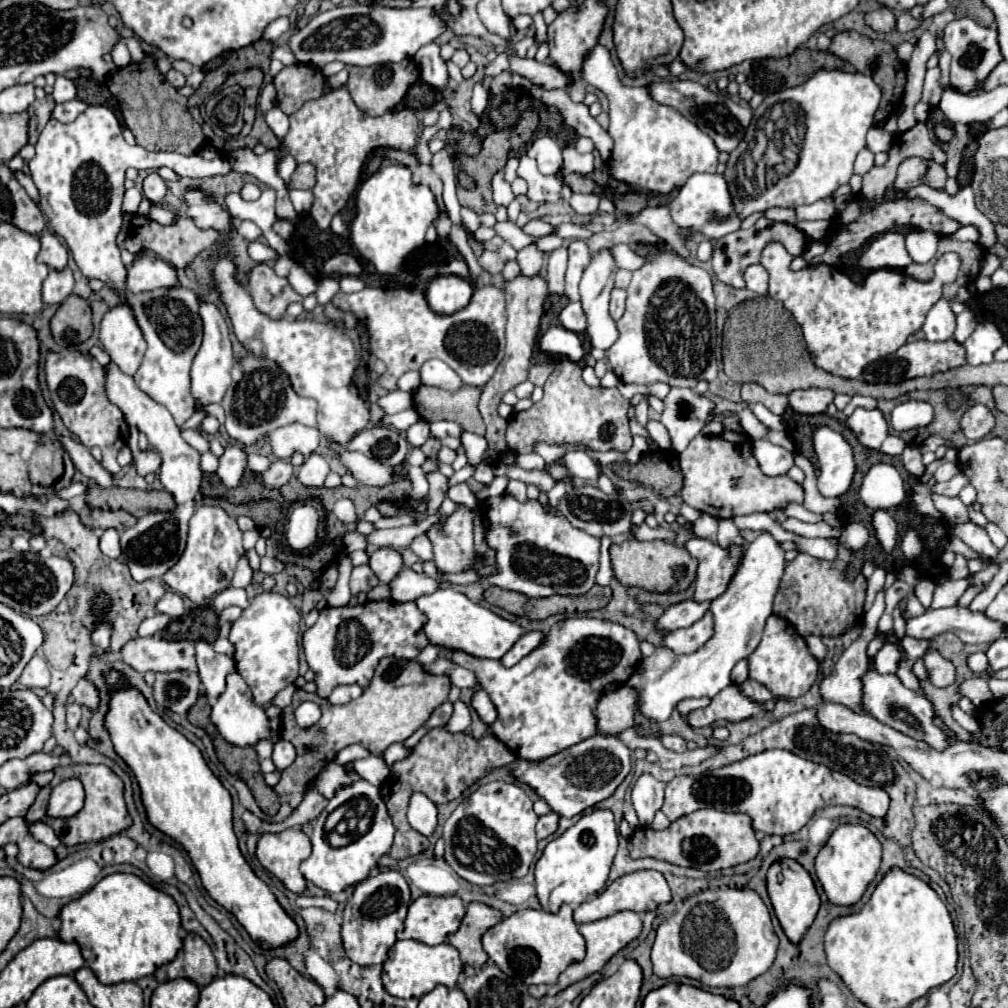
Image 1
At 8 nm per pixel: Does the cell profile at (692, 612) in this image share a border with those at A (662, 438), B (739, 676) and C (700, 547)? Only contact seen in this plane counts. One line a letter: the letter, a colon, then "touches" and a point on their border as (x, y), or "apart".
A: apart
B: apart
C: touches (699, 602)

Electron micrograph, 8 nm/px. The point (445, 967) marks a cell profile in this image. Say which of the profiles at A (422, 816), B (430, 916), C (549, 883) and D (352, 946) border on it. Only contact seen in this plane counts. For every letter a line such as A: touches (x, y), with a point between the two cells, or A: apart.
A: apart
B: touches (422, 942)
C: apart
D: touches (388, 952)

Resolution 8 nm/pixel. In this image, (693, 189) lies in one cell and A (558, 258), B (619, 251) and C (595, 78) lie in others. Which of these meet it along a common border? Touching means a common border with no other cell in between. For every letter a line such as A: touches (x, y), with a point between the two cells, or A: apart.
A: apart
B: apart
C: touches (695, 173)

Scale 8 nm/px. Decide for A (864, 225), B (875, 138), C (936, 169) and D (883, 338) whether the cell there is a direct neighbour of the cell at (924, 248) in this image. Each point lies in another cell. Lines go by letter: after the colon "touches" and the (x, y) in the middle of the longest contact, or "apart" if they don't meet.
A: touches (928, 230)
B: apart
C: apart
D: touches (907, 251)

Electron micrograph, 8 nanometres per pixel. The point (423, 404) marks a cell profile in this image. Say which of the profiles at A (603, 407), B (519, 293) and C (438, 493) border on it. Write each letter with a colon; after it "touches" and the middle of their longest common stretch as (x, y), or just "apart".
A: apart
B: touches (480, 414)
C: apart

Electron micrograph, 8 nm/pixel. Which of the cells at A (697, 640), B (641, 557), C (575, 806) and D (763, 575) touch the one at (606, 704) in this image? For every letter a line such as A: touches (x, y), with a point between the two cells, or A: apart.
A: apart
B: apart
C: touches (606, 734)
D: touches (637, 694)

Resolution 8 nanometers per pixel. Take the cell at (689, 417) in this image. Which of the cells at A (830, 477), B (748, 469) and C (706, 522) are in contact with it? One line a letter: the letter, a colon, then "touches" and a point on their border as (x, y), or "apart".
A: apart
B: touches (688, 444)
C: apart

